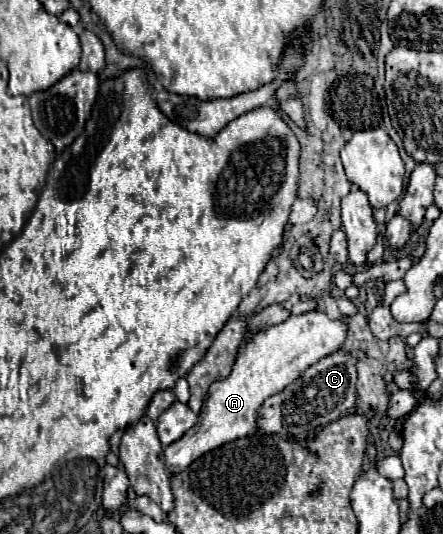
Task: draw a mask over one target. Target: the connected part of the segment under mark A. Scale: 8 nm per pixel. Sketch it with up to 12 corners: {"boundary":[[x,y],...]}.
{"boundary":[[322,311],[264,327],[214,381],[168,473],[254,433],[258,407],[338,351]]}

